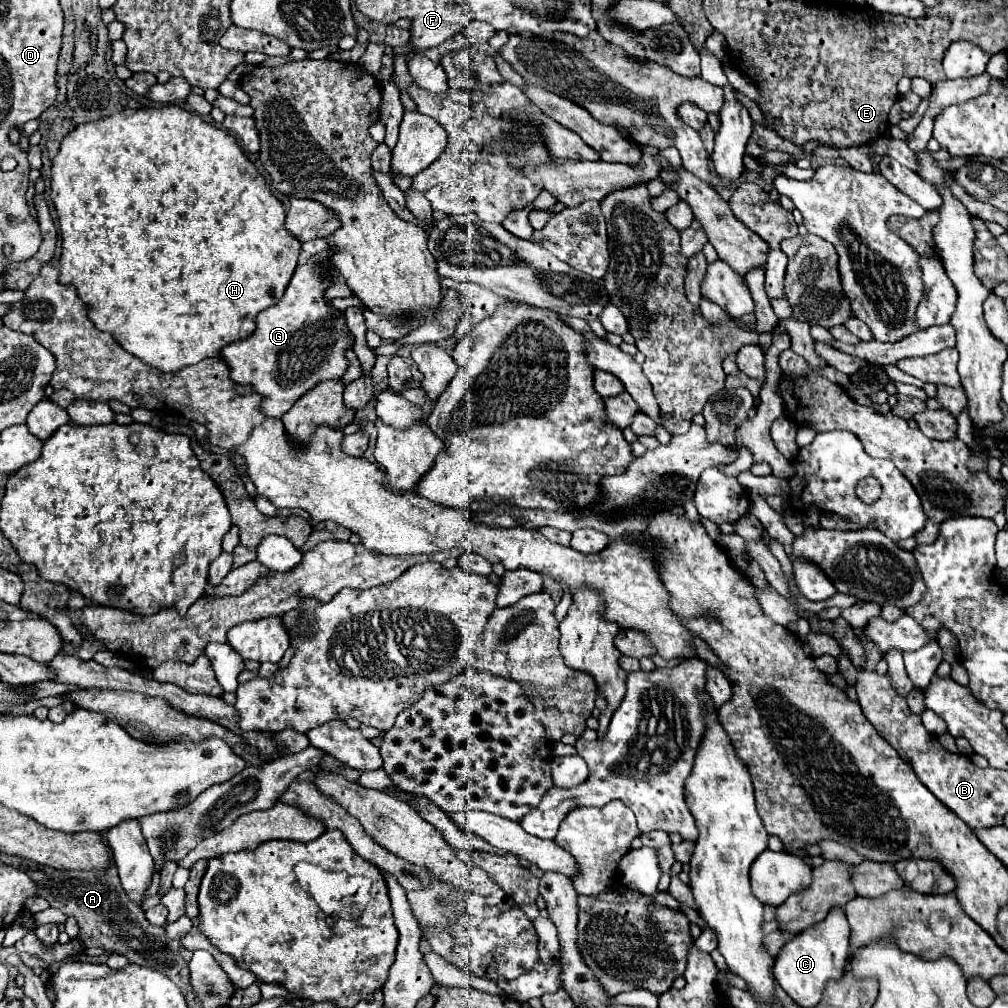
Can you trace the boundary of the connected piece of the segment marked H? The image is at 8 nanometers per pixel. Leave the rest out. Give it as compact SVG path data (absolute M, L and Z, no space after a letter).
M180 105L166 107L142 107L142 109L124 109L116 111L98 121L82 123L74 127L60 143L56 157L52 159L50 175L50 199L54 203L60 233L62 233L62 255L60 255L60 283L72 285L78 291L78 297L90 307L88 317L100 329L110 333L126 351L136 355L148 365L154 365L160 371L176 371L188 365L194 365L206 357L220 355L220 349L226 343L244 339L254 331L256 315L278 303L286 291L286 285L296 269L300 255L300 241L284 229L286 211L282 203L270 193L264 177L242 153L236 139L206 123L200 115L186 111Z

